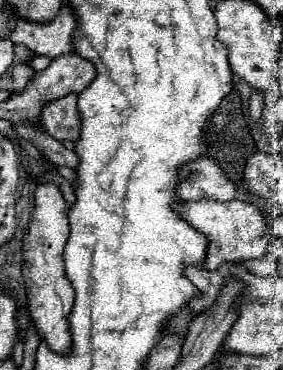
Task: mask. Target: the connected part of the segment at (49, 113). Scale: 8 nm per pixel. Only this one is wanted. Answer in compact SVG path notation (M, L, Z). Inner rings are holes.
M69 94L61 100L49 102L43 108L43 120L41 120L45 132L53 136L55 140L79 140L79 130L81 130L81 118L77 110L77 96Z

